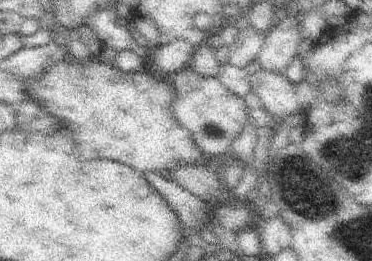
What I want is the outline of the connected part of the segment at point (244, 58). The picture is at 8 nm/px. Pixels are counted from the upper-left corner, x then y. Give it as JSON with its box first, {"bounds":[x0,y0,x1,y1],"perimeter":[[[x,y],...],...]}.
{"bounds":[223,25,267,69],"perimeter":[[[247,25],[239,31],[237,39],[227,49],[223,49],[223,61],[237,69],[247,69],[247,65],[259,57],[261,49],[265,47],[265,39],[267,33],[261,33]]]}

